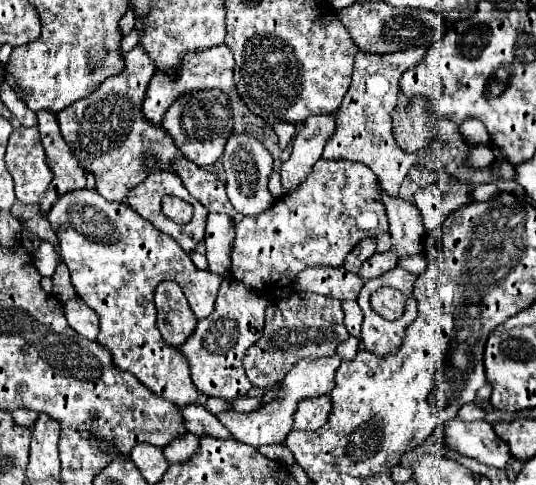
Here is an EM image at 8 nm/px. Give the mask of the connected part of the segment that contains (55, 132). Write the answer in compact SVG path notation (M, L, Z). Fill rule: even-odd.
M42 110L38 114L38 130L46 152L48 168L54 174L52 184L48 186L43 199L39 202L40 214L46 214L52 202L56 202L56 198L66 194L68 190L84 188L86 170L78 164L64 138L60 138L60 128L56 126L56 114L48 114L48 110Z

